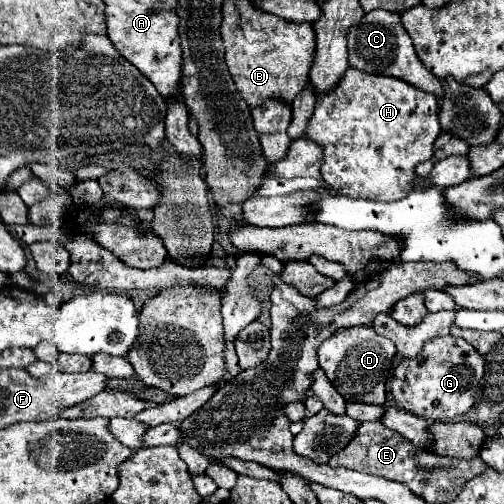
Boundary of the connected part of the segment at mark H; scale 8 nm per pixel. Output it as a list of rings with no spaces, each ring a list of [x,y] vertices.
[[[348,66],[346,74],[340,78],[334,90],[318,94],[318,102],[308,122],[306,136],[324,148],[320,172],[328,186],[350,198],[374,198],[392,202],[412,192],[416,166],[434,156],[434,140],[440,134],[438,110],[440,104],[434,94],[422,92],[398,78],[366,74],[364,70],[354,70],[352,66]]]

